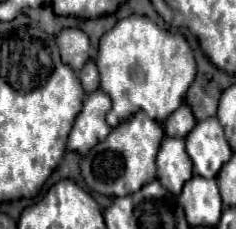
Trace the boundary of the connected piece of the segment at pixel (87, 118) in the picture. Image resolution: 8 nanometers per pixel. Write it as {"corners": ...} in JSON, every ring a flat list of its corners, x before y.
{"corners":[[96,89,92,95,86,95,84,107,74,121,74,127,68,135,68,149,86,155,96,143,104,141,110,127,106,123,106,113,110,111,110,99,104,91]]}

